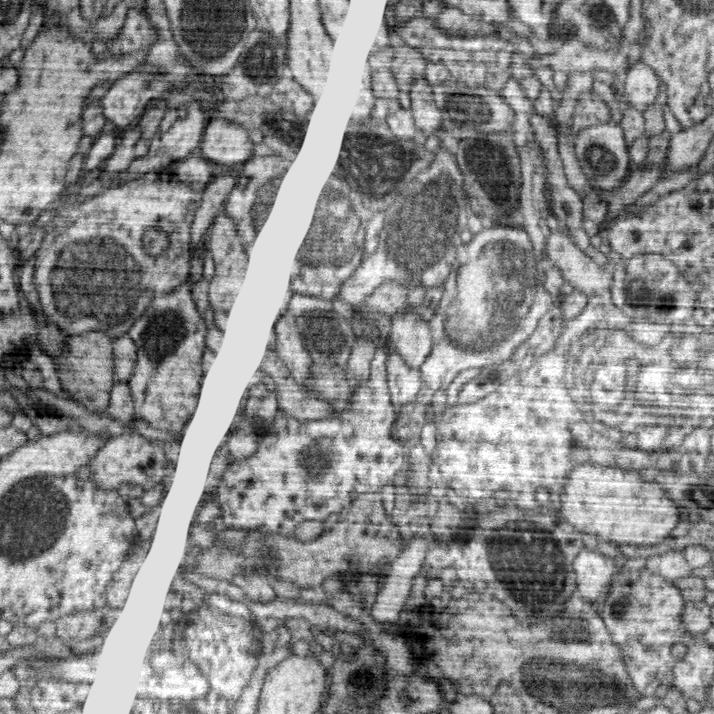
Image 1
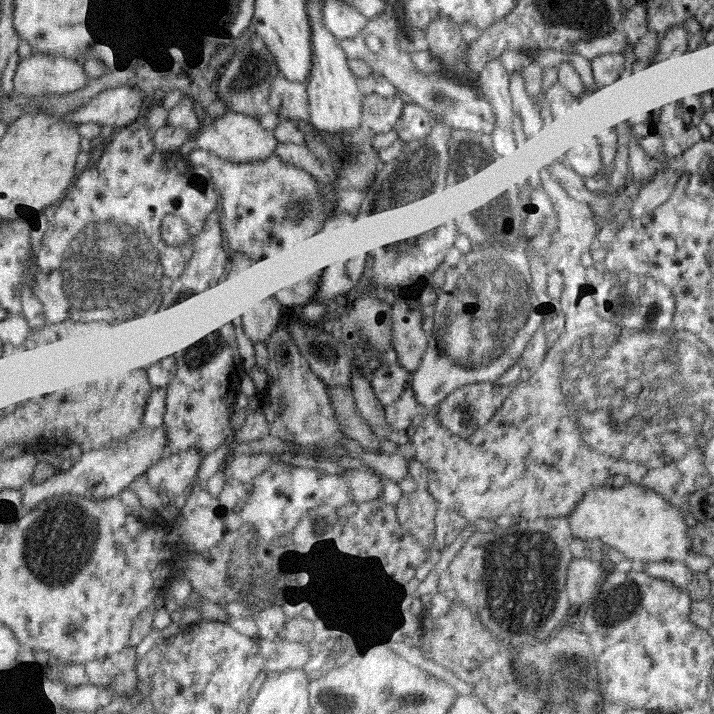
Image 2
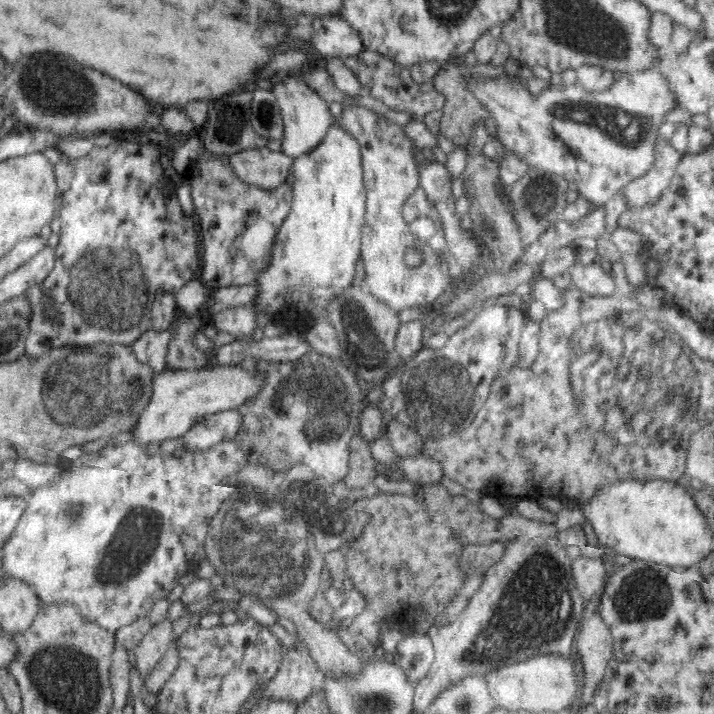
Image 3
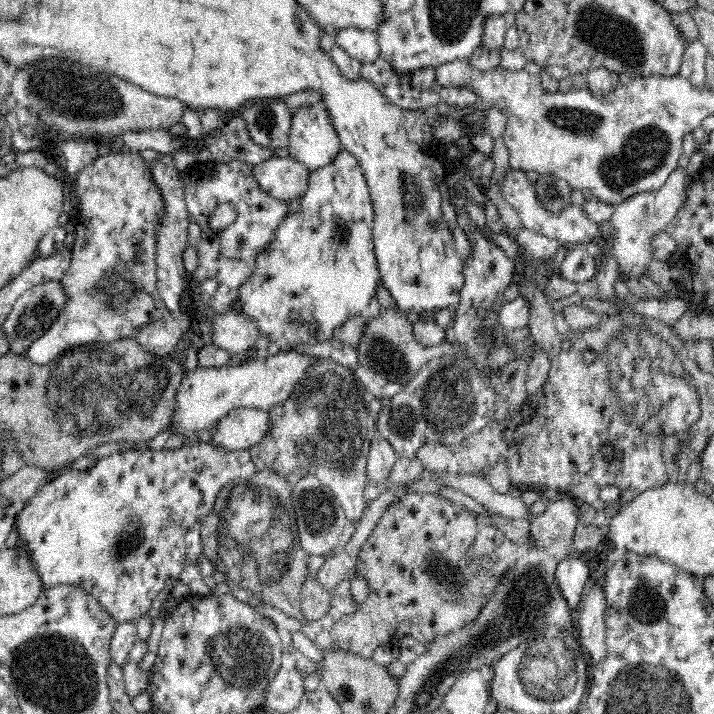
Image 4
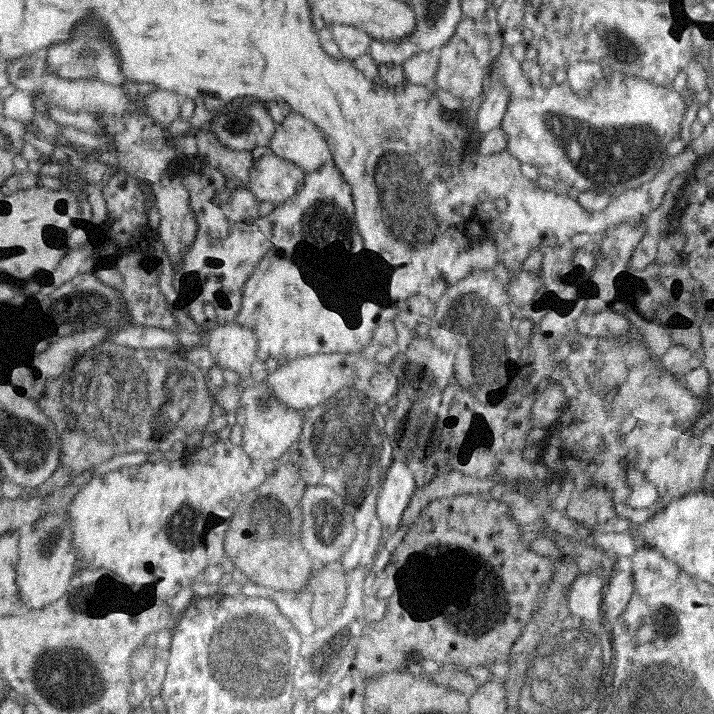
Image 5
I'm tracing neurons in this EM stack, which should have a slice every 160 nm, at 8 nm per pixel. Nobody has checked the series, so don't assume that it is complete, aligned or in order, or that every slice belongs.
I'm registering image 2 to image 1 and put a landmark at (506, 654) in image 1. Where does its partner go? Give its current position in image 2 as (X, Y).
(482, 648)

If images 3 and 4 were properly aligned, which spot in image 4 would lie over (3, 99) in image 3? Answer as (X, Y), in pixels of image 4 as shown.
(13, 101)

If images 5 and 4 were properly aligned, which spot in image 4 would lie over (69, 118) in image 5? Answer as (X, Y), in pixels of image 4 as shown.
(84, 125)

